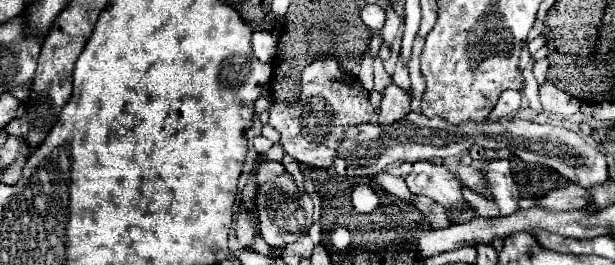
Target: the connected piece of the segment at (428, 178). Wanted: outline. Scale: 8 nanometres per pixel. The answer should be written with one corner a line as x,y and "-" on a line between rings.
415,163
413,171
405,177
405,183
415,195
427,195
441,203
453,223
465,223
477,217
475,207
463,197
457,177
441,165

